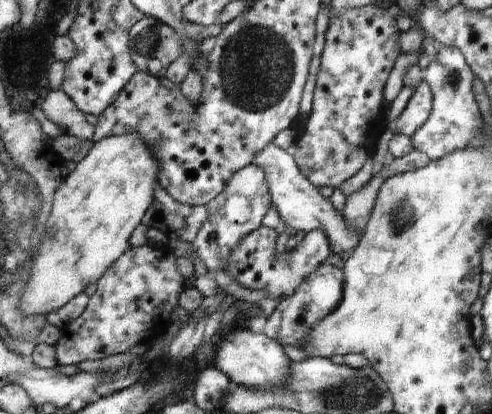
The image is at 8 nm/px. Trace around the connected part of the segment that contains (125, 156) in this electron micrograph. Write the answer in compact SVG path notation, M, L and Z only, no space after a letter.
M137 133L109 136L94 142L93 147L75 169L65 175L55 191L52 208L46 221L45 235L40 239L40 254L32 265L32 279L25 287L21 307L29 316L49 315L67 305L77 294L84 293L87 285L97 283L109 266L115 263L129 247L133 229L144 219L144 215L155 201L159 163Z

